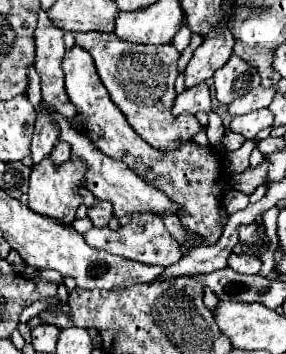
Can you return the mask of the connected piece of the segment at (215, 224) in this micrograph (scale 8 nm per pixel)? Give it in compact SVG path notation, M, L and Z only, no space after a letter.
M74 45L70 51L64 53L62 59L62 71L66 75L66 91L70 101L78 107L78 113L86 121L86 135L94 141L94 145L112 159L122 159L136 175L142 175L142 179L150 181L152 187L158 187L164 191L168 199L174 199L182 207L180 223L188 233L200 235L200 245L214 245L220 235L222 227L228 219L226 209L222 207L222 191L218 187L218 179L224 177L224 171L220 169L220 159L210 147L198 147L194 141L182 143L180 149L162 153L154 147L150 147L146 141L138 137L138 133L126 123L126 117L118 107L114 107L108 91L102 87L102 81L98 73L94 71L94 61L90 59L90 53L86 53L82 47Z

